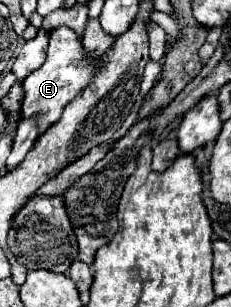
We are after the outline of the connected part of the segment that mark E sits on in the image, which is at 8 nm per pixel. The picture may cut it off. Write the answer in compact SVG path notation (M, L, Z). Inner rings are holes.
M64 26L52 30L44 64L22 80L22 88L24 88L24 100L22 100L22 110L20 110L22 118L38 114L38 128L40 132L44 132L50 124L54 124L60 118L64 106L88 84L88 80L92 78L94 66L96 62L86 58L82 50L82 42L72 30Z

